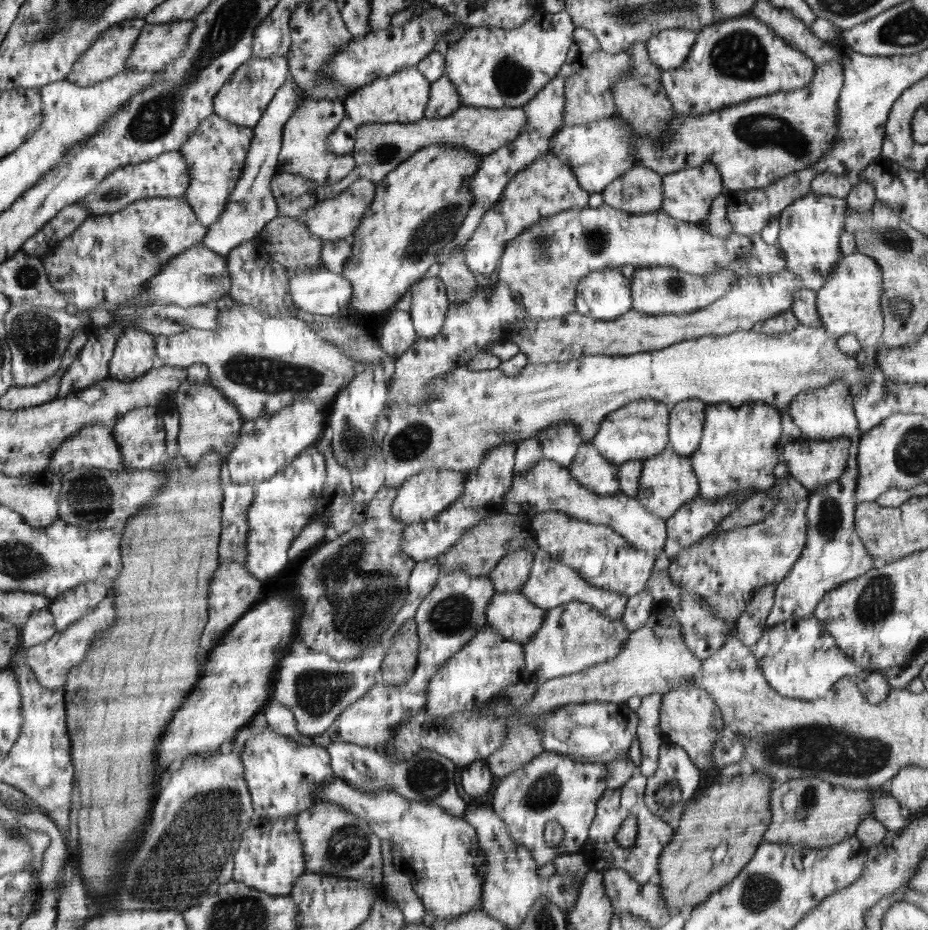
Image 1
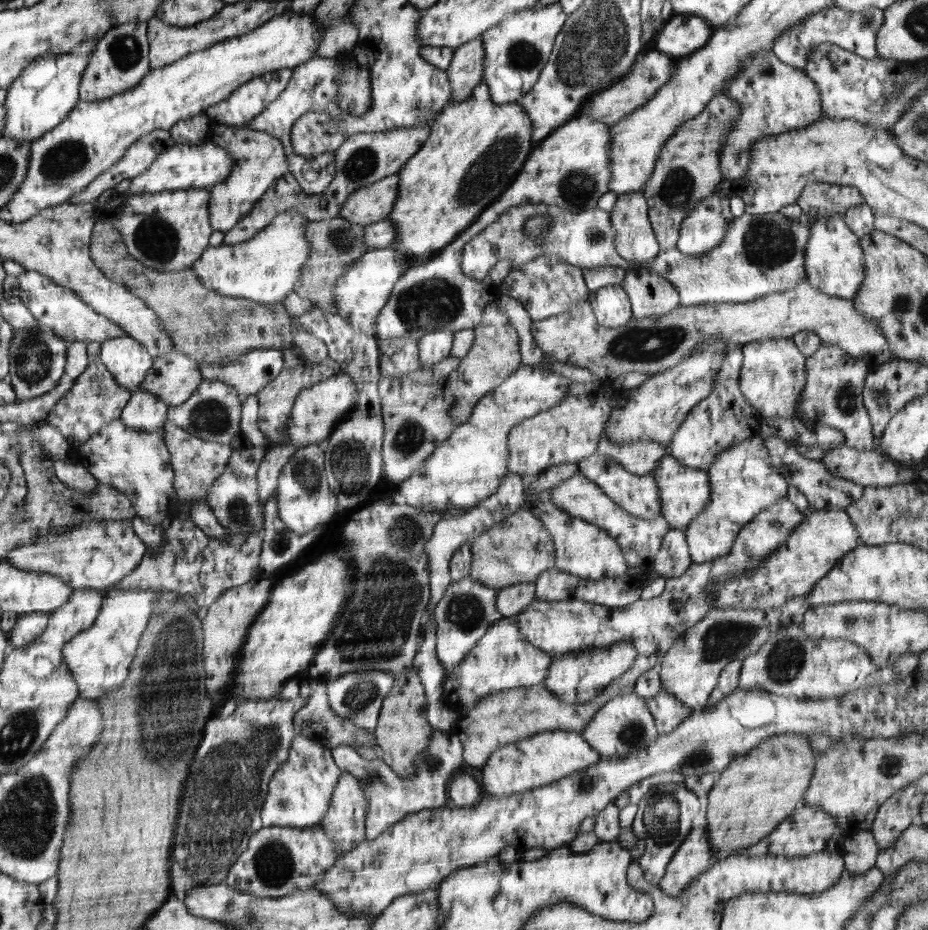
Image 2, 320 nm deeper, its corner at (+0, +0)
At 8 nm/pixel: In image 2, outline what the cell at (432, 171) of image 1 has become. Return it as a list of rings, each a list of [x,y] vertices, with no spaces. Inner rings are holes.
[[[480,81],[464,101],[449,101],[432,119],[428,137],[417,153],[405,162],[398,173],[399,196],[386,218],[395,226],[396,240],[393,250],[403,255],[408,266],[419,266],[432,260],[432,257],[471,222],[480,217],[479,212],[501,195],[501,190],[515,178],[519,168],[527,160],[531,150],[532,122],[517,102],[502,105],[494,103],[488,93],[488,86]]]

